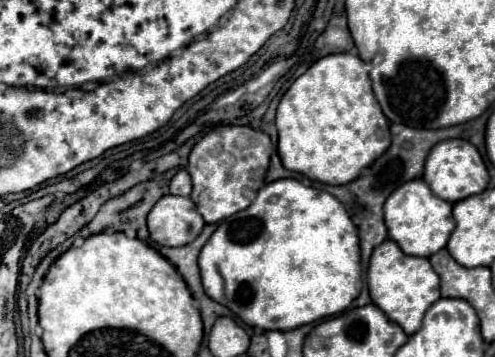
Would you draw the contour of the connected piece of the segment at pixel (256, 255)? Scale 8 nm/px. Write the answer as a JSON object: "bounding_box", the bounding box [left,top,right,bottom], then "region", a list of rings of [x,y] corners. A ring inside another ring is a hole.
{"bounding_box":[198,179,362,331],"region":[[[278,179],[264,185],[248,209],[220,221],[200,251],[198,263],[204,291],[214,301],[226,305],[246,325],[264,331],[288,331],[340,315],[362,289],[356,225],[336,197],[296,179]]]}

